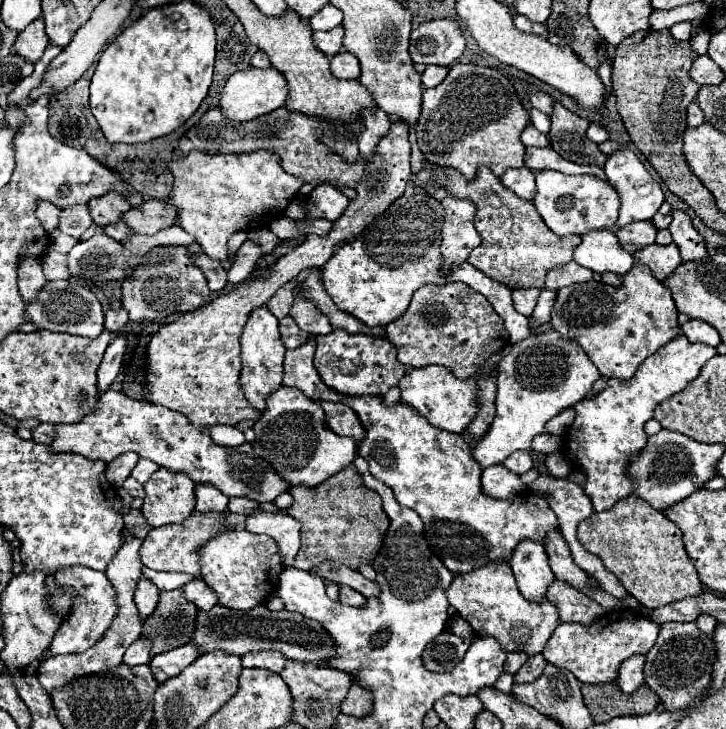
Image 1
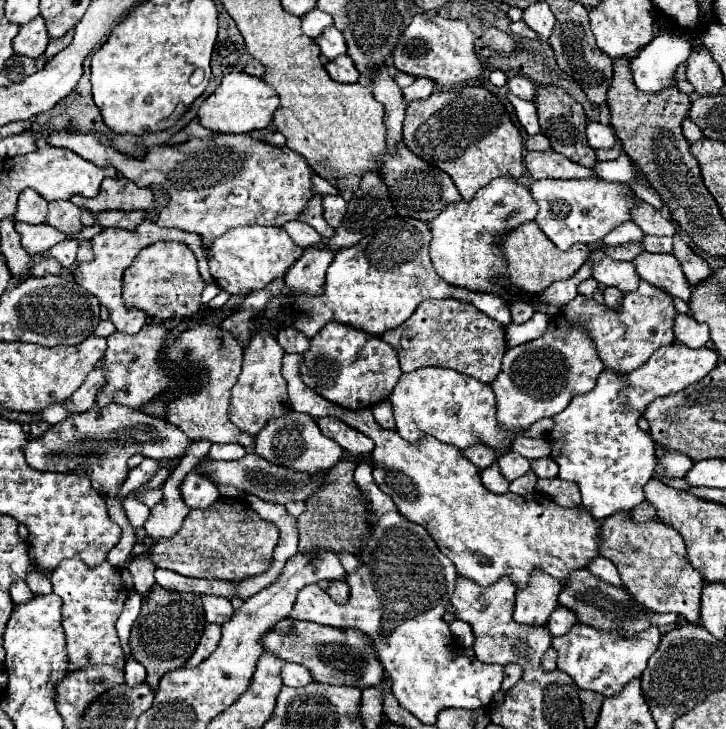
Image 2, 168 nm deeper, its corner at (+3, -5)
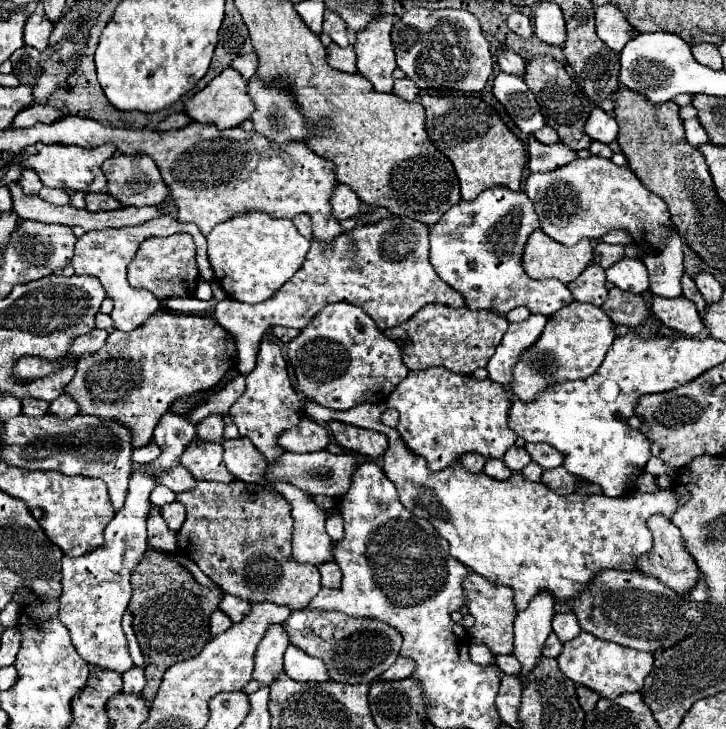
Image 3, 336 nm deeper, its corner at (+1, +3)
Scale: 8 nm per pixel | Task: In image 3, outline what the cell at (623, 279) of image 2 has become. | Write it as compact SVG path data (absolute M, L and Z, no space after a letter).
M623 258L609 266L609 270L605 270L605 276L613 286L633 294L643 294L649 290L647 268L641 258Z

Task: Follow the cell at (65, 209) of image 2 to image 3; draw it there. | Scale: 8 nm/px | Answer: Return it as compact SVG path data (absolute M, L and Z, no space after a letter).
M47 186L41 188L39 198L43 198L45 202L51 202L51 204L57 204L57 206L69 204L69 194L65 190L53 190L53 188L47 188Z

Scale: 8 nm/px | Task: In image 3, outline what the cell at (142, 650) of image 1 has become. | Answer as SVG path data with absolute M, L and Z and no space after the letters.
M133 666L131 670L127 670L123 674L123 692L125 694L133 694L133 692L141 692L145 686L145 674L139 666Z

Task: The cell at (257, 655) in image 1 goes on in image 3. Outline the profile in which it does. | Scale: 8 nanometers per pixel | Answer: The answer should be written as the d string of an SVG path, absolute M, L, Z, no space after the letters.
M293 644L285 652L285 674L299 682L325 682L329 680L327 668L321 660L301 652Z

